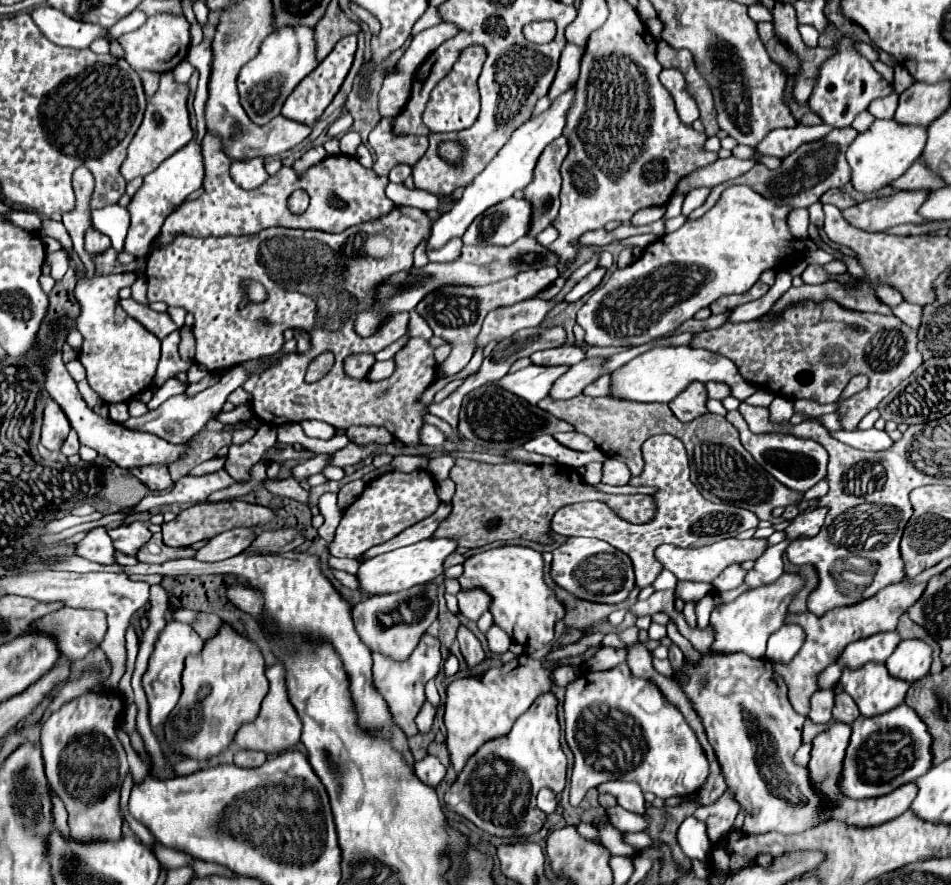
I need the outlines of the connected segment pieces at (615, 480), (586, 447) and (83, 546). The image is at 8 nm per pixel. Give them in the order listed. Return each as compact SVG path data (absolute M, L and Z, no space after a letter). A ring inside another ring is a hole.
M608 459L604 463L602 483L608 483L608 485L626 485L628 483L628 477L630 477L630 469L622 461Z
M570 431L570 433L556 433L554 435L556 441L560 441L562 445L570 447L570 449L576 449L576 451L592 451L596 445L590 437L576 433L576 431Z
M104 527L92 529L80 543L76 545L76 554L86 557L100 565L116 565L114 547Z

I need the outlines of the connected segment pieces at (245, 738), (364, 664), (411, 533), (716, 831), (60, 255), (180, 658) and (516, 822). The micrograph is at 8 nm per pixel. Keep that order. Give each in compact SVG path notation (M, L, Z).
M272 665L266 669L266 677L270 681L270 691L262 701L262 713L258 715L256 721L242 725L236 733L236 749L252 749L252 751L264 751L268 755L276 755L288 749L294 749L300 741L300 717L294 709L294 705L288 699L288 689L286 689L286 667L284 665Z
M240 553L236 557L230 557L228 561L220 561L220 563L200 563L200 561L194 561L194 559L176 559L176 561L168 561L164 565L148 565L148 563L138 563L134 567L124 567L128 575L132 573L158 573L158 575L212 575L212 573L236 573L238 577L244 577L252 587L256 587L260 593L262 593L262 599L264 599L264 613L262 621L266 621L264 625L264 633L268 639L272 639L272 643L276 643L278 647L284 647L292 653L298 653L304 645L330 645L334 647L334 651L340 655L342 659L342 665L344 665L344 671L348 675L348 681L350 681L350 693L352 693L352 703L354 703L354 713L356 713L356 721L362 729L366 729L370 735L374 737L380 737L384 741L390 741L392 749L398 751L404 759L404 763L414 769L414 757L410 753L410 747L408 747L408 737L404 735L404 731L396 725L394 715L388 707L388 703L384 701L384 697L380 695L380 691L376 689L374 685L374 679L372 679L372 657L370 657L370 649L362 643L360 635L356 633L354 629L354 621L352 621L352 615L350 615L350 603L334 589L334 585L322 575L320 571L320 565L318 565L318 557L312 557L312 555L306 555L306 553L276 553L276 555L262 555L262 553Z
M442 503L440 509L438 509L432 517L428 517L428 519L424 519L424 521L420 521L420 523L408 527L408 529L404 529L400 535L392 537L390 541L384 541L384 543L380 543L380 545L368 549L358 561L362 563L362 561L366 561L366 559L370 559L370 557L376 557L376 555L380 555L380 553L388 553L388 551L392 551L392 549L396 549L396 547L404 547L404 545L412 545L412 543L418 543L418 541L428 539L428 537L436 531L438 523L450 513L450 509L452 509L450 503Z
M726 791L718 803L710 805L710 807L698 807L698 811L694 813L698 819L702 819L708 825L708 839L712 843L718 843L720 839L724 839L724 835L732 829L734 819L738 815L738 807L732 801L730 793Z
M58 249L58 251L52 251L48 253L48 265L50 265L50 275L60 281L62 275L66 273L66 269L70 267L70 261L68 261L68 253L64 249Z
M170 621L158 635L156 643L154 643L154 651L148 659L148 669L142 677L142 687L146 691L148 697L148 705L150 705L150 725L158 727L166 721L170 709L178 703L182 685L180 685L180 675L184 669L184 659L186 655L198 655L204 649L204 639L192 629L192 625L186 623L176 623Z
M542 693L532 707L518 717L512 731L504 737L486 741L466 763L462 773L456 777L446 793L446 805L454 813L472 821L478 829L498 837L528 837L538 833L546 821L546 815L536 807L536 795L542 787L550 787L560 793L566 787L568 761L560 745L560 723L558 723L558 699L554 693Z

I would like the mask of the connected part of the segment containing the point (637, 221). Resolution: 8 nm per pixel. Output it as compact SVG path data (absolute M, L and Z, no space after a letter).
M660 205L660 207L646 207L646 209L636 211L634 217L630 219L630 223L632 223L632 225L648 225L648 223L658 221L664 213L666 213L666 205Z

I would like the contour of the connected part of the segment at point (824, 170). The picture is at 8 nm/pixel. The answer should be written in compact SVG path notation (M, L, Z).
M844 127L844 129L832 129L826 137L818 139L818 141L810 141L800 145L792 155L782 159L782 165L778 169L768 169L762 163L756 163L748 173L720 183L716 185L708 199L704 201L704 205L696 208L690 213L688 219L698 219L718 201L720 193L730 187L730 185L748 185L752 187L756 193L760 193L766 199L776 201L778 197L778 205L788 205L788 207L810 207L812 203L816 203L828 189L834 187L844 187L850 181L850 169L848 169L848 161L846 161L846 151L850 147L850 143L858 137L858 131L852 127Z

